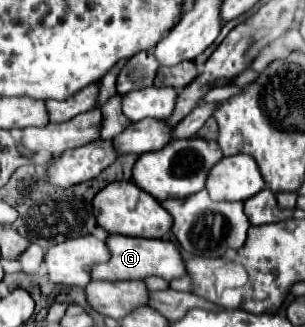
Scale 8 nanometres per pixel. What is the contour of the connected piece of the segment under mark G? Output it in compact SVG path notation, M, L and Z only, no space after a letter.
M108 234L106 246L110 250L110 260L104 264L94 264L90 276L94 280L142 280L146 276L160 276L164 280L174 280L184 274L184 260L180 256L178 246L172 240L148 240L148 238L132 238L122 234Z

